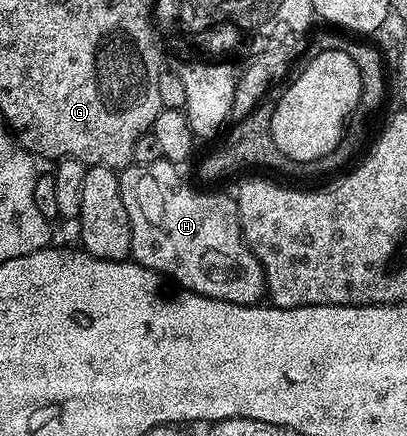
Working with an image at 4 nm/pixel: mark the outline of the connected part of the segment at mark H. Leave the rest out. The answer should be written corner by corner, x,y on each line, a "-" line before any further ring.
158,159
149,165
140,163
128,165
118,172
119,184
121,185
121,201
125,201
125,213
129,213
129,225
131,226
131,255
134,262
140,263
151,271
156,271
158,275
166,277
172,284
178,285
184,291
195,291
199,295
204,295
210,299
224,299
230,303
250,303
252,305
260,302
259,298
264,298
267,289
267,278
263,272
263,267
259,263
259,258
255,256
247,247
243,240
243,233
239,230
239,210
234,198
228,195
210,195
207,191
194,191
185,180
179,176
180,168
174,163
167,162
166,159

